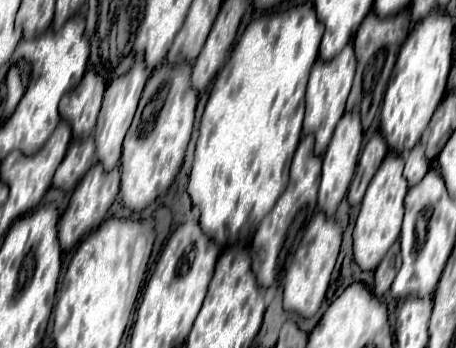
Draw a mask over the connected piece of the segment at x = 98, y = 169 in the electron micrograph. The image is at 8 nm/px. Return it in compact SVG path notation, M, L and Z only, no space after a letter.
M96 163L74 187L70 203L60 219L58 239L62 249L72 249L86 233L100 225L112 201L114 193L108 193L106 173L102 165Z

